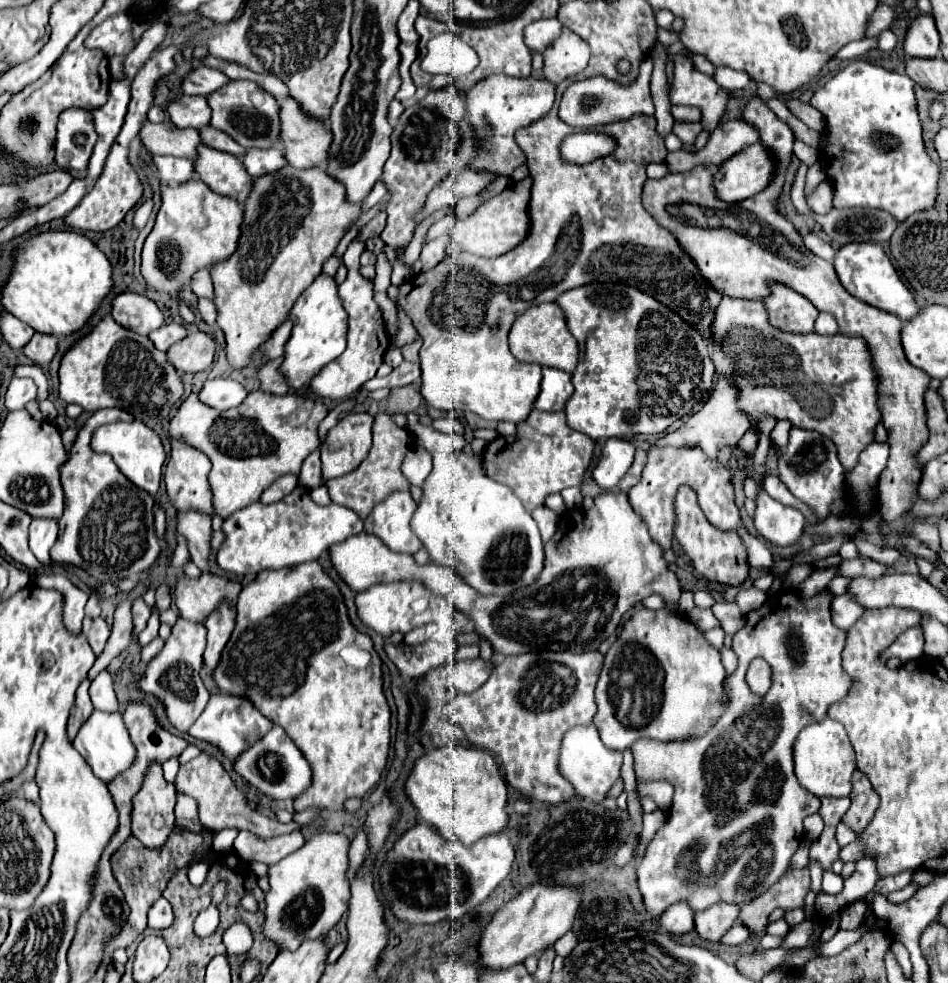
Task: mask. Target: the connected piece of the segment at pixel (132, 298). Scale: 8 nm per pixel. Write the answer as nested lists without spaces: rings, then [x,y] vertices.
[[[131,291],[115,295],[111,301],[111,313],[119,325],[139,335],[149,335],[149,331],[163,325],[161,309],[151,299]]]

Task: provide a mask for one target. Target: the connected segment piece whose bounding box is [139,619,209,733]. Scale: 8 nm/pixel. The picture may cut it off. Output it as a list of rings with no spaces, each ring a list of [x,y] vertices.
[[[179,619],[173,625],[173,633],[165,641],[163,651],[147,665],[139,680],[139,685],[145,693],[153,693],[165,703],[165,711],[171,725],[183,733],[197,721],[209,701],[209,691],[205,689],[199,677],[205,651],[205,633],[205,625]]]

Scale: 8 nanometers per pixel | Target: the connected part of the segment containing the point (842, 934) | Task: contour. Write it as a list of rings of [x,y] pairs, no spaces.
[[[863,925],[863,927],[857,929],[857,931],[837,931],[831,941],[821,943],[821,947],[817,949],[817,955],[819,955],[819,957],[833,957],[833,955],[839,955],[851,941],[859,941],[859,937],[861,937],[867,929],[869,929],[869,927]]]

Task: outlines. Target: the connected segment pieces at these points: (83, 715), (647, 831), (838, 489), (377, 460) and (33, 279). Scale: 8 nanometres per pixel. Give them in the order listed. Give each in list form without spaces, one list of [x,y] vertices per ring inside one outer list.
[[[83,679],[77,693],[75,693],[75,703],[71,707],[71,715],[69,715],[69,725],[67,725],[67,735],[69,739],[75,737],[79,725],[83,723],[83,719],[87,719],[93,711],[93,705],[89,701],[89,695],[87,695],[87,689],[89,689],[89,679]]]
[[[661,809],[643,815],[643,829],[641,829],[641,843],[639,843],[639,849],[637,849],[637,859],[643,857],[647,843],[649,843],[651,837],[663,827],[663,823],[665,823],[665,815],[663,815]]]
[[[793,427],[789,431],[789,445],[777,459],[777,467],[779,467],[781,481],[793,493],[793,497],[805,503],[819,519],[829,517],[831,503],[841,499],[845,493],[843,467],[837,459],[837,449],[829,439],[821,437],[815,431],[803,431]]]
[[[375,417],[375,421],[373,421],[373,447],[371,447],[367,459],[355,471],[327,481],[331,501],[353,509],[361,519],[365,519],[371,513],[371,509],[377,503],[381,503],[387,495],[391,495],[395,491],[409,491],[409,481],[401,473],[401,463],[411,447],[413,447],[411,433],[407,429],[395,425],[393,417]]]
[[[49,229],[13,249],[13,267],[1,289],[1,305],[35,331],[61,337],[85,325],[111,285],[111,263],[103,251],[77,231]]]

